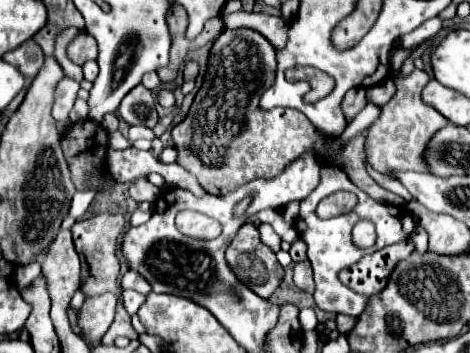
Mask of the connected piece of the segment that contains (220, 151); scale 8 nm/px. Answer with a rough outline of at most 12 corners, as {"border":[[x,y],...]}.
{"border":[[225,29],[171,131],[207,193],[271,179],[301,153],[375,201],[367,131],[337,149],[301,111],[259,109],[275,49]]}

